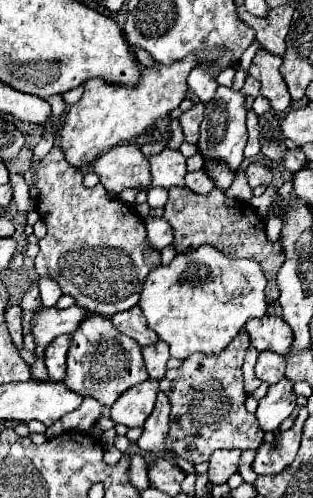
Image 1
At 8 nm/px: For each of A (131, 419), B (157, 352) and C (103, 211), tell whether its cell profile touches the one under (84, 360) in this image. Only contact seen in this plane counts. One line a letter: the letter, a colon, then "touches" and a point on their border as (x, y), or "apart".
A: touches (127, 390)
B: touches (144, 363)
C: touches (101, 314)

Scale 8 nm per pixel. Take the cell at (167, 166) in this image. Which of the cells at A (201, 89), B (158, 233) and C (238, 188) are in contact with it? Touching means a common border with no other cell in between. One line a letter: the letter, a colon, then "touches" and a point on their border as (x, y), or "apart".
A: apart
B: apart
C: apart

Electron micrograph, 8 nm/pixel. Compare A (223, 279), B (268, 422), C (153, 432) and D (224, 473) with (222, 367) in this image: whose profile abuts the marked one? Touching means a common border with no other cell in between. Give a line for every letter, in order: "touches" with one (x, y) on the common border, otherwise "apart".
A: touches (214, 352)
B: touches (258, 423)
C: touches (169, 420)
D: touches (224, 448)

